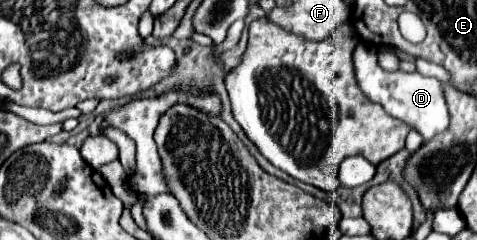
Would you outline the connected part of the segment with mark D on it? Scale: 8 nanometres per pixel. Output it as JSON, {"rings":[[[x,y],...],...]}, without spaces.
{"rings":[[[360,41],[352,55],[356,79],[358,79],[358,85],[364,91],[364,95],[370,97],[374,103],[380,103],[392,117],[396,117],[396,119],[408,123],[412,129],[416,129],[424,137],[424,141],[430,141],[432,137],[444,133],[450,125],[450,113],[448,113],[446,99],[444,99],[442,81],[420,75],[420,73],[404,73],[404,71],[388,73],[388,71],[380,69],[380,65],[376,61],[376,53],[378,51],[372,43]]]}

